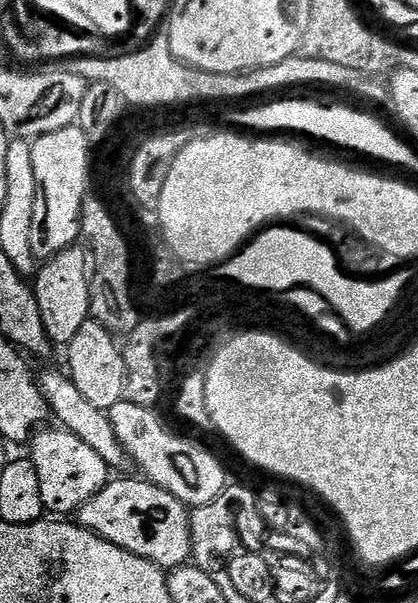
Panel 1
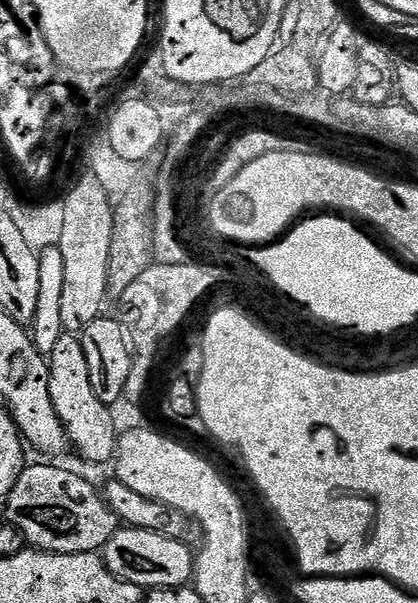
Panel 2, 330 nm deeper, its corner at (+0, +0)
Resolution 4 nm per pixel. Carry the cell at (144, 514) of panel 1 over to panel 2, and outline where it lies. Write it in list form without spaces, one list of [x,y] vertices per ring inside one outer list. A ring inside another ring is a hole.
[[[32,464],[10,490],[7,523],[22,533],[33,549],[58,554],[99,553],[118,531],[116,515],[103,495],[84,476],[55,468],[52,464]]]

